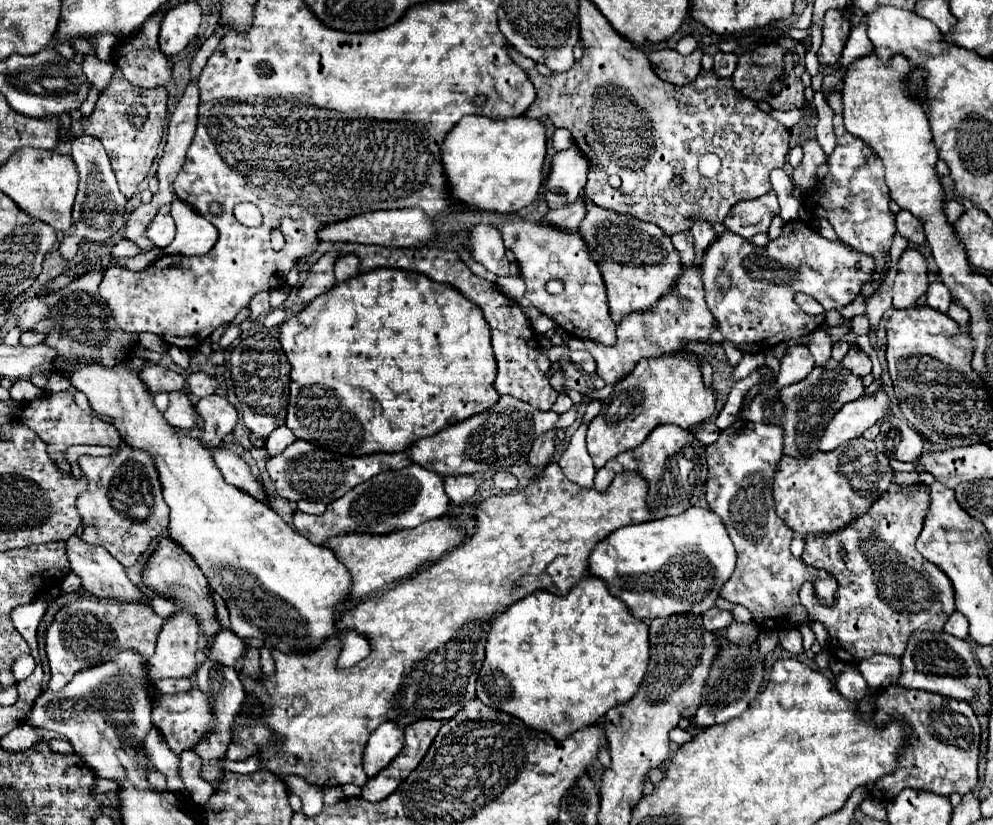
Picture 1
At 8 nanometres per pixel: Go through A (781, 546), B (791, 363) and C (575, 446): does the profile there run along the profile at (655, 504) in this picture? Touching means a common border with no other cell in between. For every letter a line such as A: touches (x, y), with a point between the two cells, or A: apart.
A: touches (706, 469)
B: apart
C: touches (593, 478)

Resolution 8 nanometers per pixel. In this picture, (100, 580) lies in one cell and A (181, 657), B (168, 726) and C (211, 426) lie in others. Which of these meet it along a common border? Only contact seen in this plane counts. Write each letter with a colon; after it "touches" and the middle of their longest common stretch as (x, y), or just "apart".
A: apart
B: apart
C: apart

